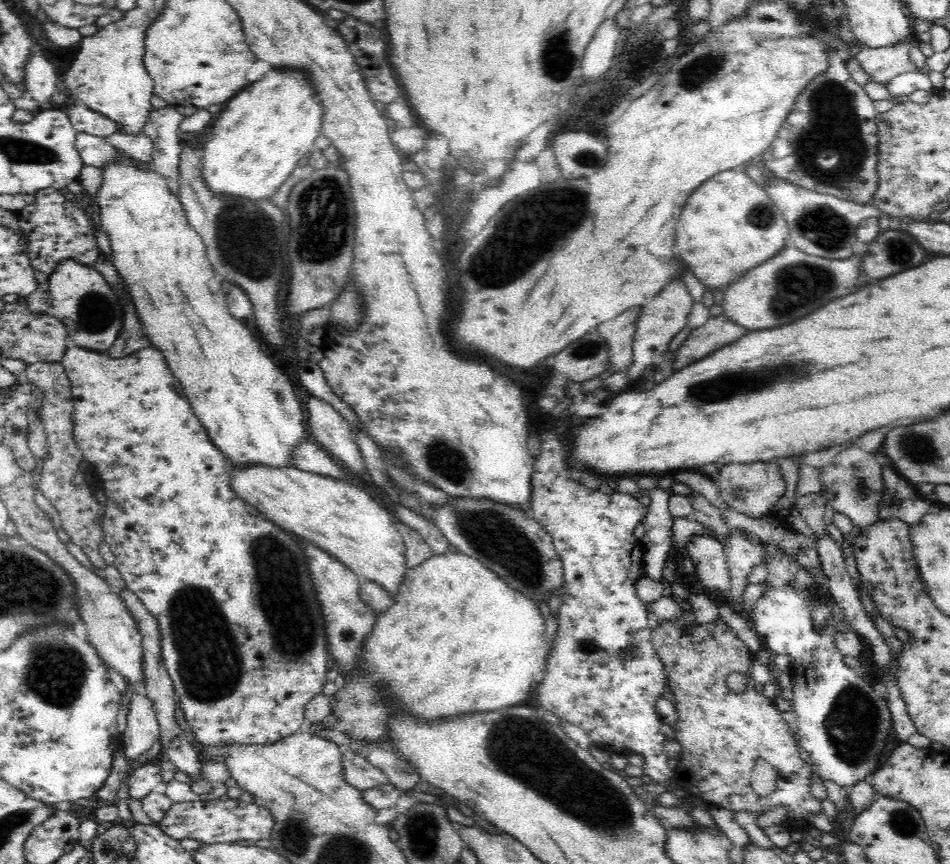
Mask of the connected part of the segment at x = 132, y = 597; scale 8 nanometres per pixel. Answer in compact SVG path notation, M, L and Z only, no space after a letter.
M126 588L126 590L118 591L120 596L124 599L124 604L128 607L128 610L132 613L134 619L136 619L136 624L140 633L142 633L142 649L144 649L144 694L147 698L154 703L154 710L156 713L156 718L160 729L160 742L162 744L161 752L158 755L156 761L161 768L161 775L164 784L168 784L170 780L174 780L174 774L177 772L174 763L168 759L168 748L170 748L170 742L176 738L176 736L183 736L184 730L180 728L180 724L176 719L176 706L177 696L175 695L175 690L173 687L172 679L170 678L169 672L165 667L161 655L161 632L160 627L155 616L152 616L143 602L133 593L132 590Z

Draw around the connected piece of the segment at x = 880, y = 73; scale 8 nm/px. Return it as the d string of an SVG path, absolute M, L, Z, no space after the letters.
M913 31L905 39L889 47L855 46L855 58L870 76L870 81L888 85L904 72L918 70L910 61L910 53L908 53L912 39L916 39Z

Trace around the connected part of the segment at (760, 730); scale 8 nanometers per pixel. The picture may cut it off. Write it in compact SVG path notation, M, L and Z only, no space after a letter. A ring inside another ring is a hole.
M684 611L674 620L661 621L652 631L652 642L658 657L664 663L668 687L675 696L674 704L678 718L672 727L676 739L682 745L682 752L678 756L676 766L673 767L678 786L688 795L700 796L702 800L710 802L711 806L727 808L732 813L745 810L762 816L774 806L784 806L790 812L785 821L801 824L798 829L788 828L793 837L797 837L803 829L810 826L808 818L812 814L823 812L822 801L810 793L810 785L815 777L814 770L803 755L793 731L782 719L782 711L776 707L774 700L764 696L751 678L751 651L746 644L722 620L718 620L716 624L696 623L692 611ZM732 672L742 672L749 677L750 684L743 693L731 691L726 684L726 676ZM760 758L778 770L776 788L768 796L760 796L751 785L752 770Z

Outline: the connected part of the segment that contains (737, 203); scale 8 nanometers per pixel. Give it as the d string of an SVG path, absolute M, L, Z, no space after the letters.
M725 170L705 180L686 204L676 224L676 248L705 287L726 292L732 281L785 247L790 229L783 212L745 170Z

